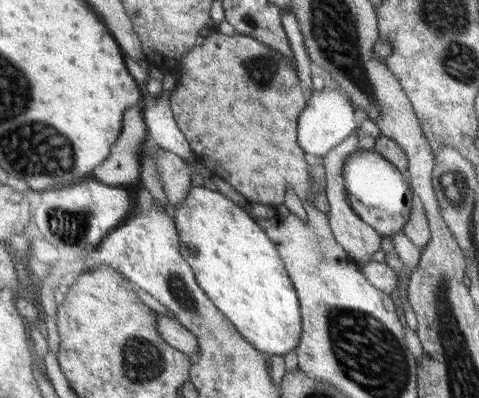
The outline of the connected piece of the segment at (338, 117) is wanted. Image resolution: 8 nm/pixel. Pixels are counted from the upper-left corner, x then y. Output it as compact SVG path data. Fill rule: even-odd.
M334 85L325 87L323 90L315 89L310 94L308 108L300 113L297 129L300 148L304 150L304 153L323 158L337 145L343 144L358 127L357 121L355 121L355 104L344 91Z

